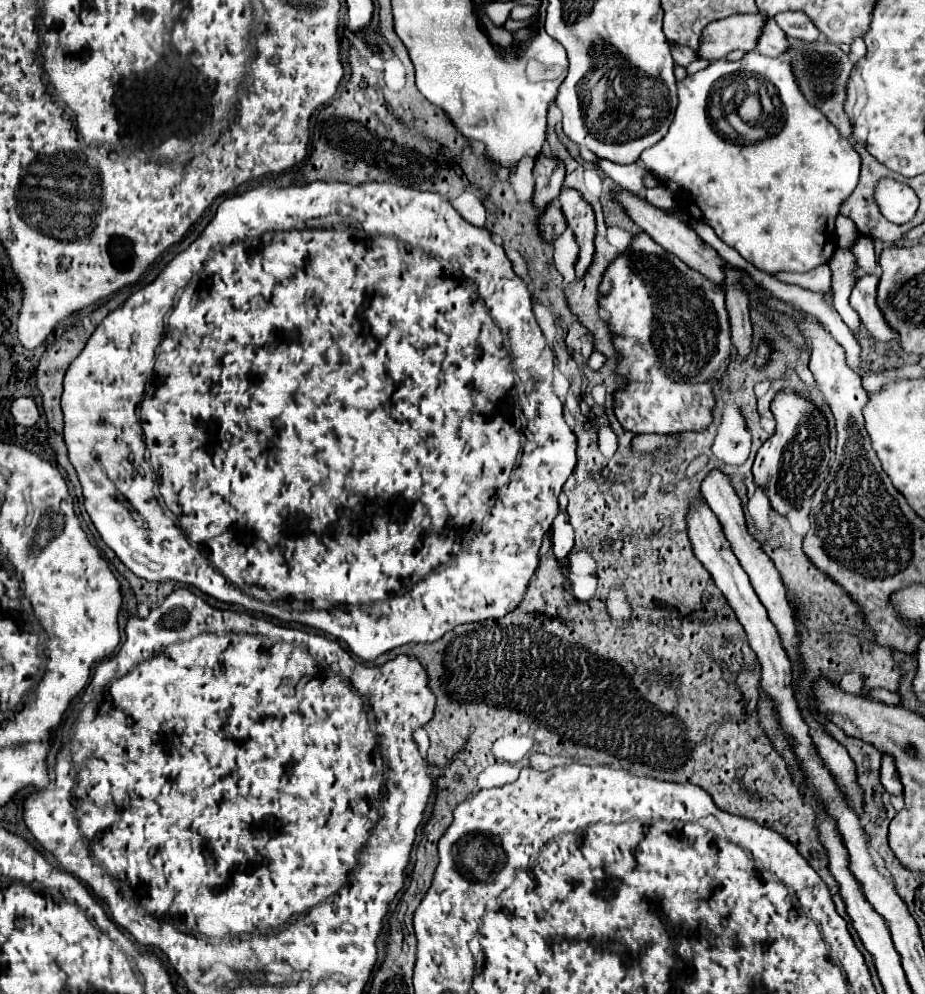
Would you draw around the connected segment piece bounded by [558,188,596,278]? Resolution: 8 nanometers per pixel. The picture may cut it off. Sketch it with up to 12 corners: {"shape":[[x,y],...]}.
{"shape":[[574,188],[558,202],[576,234],[580,254],[576,278],[594,256],[596,220],[592,206]]}

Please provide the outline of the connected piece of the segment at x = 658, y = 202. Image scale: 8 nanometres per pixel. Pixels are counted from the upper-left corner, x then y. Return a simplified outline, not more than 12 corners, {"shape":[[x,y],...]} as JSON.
{"shape":[[666,185],[647,189],[645,198],[654,206],[677,205]]}

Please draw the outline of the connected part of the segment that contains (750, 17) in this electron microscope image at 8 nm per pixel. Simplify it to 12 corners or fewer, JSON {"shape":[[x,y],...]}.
{"shape":[[766,14],[710,22],[698,56],[720,60],[756,50]]}

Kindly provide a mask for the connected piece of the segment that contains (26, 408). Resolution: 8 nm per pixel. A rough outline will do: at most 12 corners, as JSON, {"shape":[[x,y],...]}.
{"shape":[[32,398],[14,400],[12,416],[32,428],[40,420]]}

